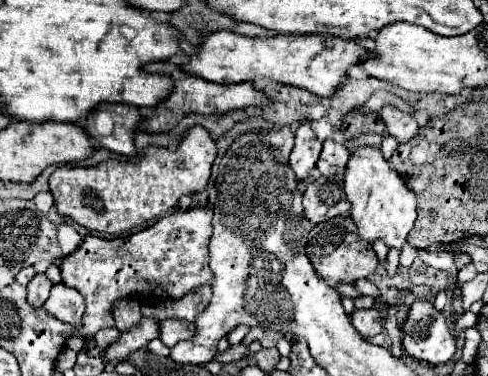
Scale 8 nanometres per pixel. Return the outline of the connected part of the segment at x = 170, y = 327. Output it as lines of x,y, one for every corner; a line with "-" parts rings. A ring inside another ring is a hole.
165,319
161,321
161,341
167,347
173,347
179,341
195,337
195,325
189,321
179,321
179,319

